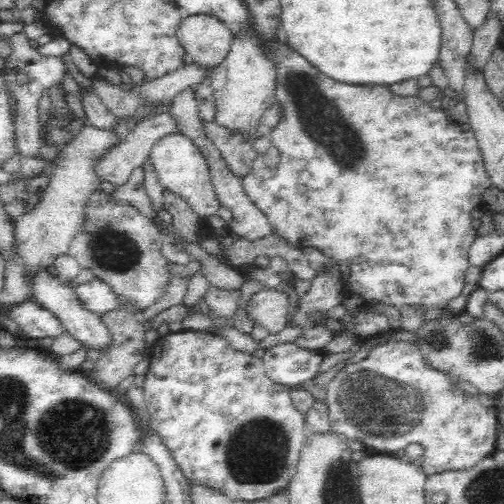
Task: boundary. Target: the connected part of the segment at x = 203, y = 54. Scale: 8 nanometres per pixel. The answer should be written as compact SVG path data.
M184 15L177 39L185 50L185 61L206 72L207 78L230 54L234 35L214 17Z

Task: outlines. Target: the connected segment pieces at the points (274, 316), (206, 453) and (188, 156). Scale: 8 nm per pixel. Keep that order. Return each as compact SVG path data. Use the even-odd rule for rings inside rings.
M258 289L250 297L247 304L247 314L258 327L264 327L275 334L289 324L291 315L288 310L288 296L278 289Z
M199 330L170 331L152 345L143 399L153 422L195 486L214 488L232 501L262 501L289 490L307 432L305 415L290 399L288 386L274 382L263 360L234 350L218 335Z
M178 131L166 133L156 140L146 158L150 158L158 182L165 191L184 199L201 218L216 214L220 207L219 200L216 198L207 164L192 139Z

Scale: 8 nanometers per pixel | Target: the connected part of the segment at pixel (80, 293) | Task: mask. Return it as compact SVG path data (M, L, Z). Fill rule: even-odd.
M97 277L73 288L77 302L84 310L98 316L104 316L119 308L119 296L112 291L108 283Z

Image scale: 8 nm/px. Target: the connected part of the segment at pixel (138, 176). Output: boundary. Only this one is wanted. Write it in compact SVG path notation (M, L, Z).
M141 167L130 172L128 178L115 188L114 195L118 199L124 199L140 214L150 221L157 220L156 206L152 204L144 189L144 171Z

